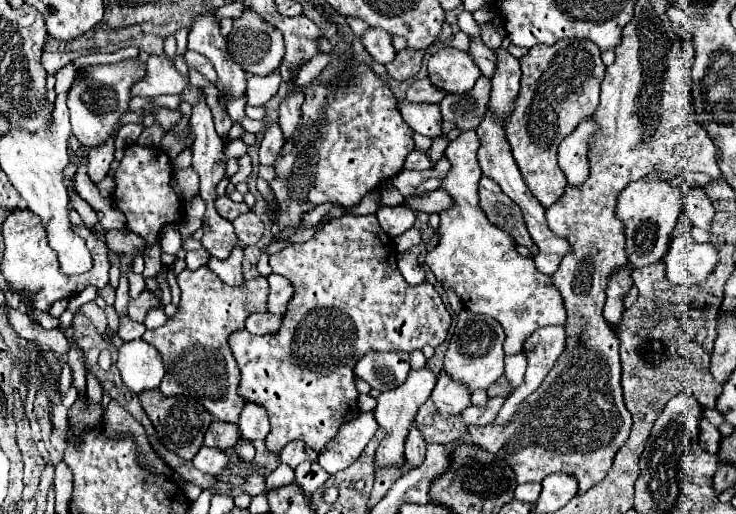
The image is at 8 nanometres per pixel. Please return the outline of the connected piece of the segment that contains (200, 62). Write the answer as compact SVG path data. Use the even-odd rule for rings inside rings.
M187 50L187 52L183 54L183 58L185 58L185 64L187 64L189 68L195 68L199 74L207 76L207 80L211 80L211 82L215 82L215 80L217 80L217 74L215 74L215 70L213 70L211 62L209 62L203 54L193 52L193 50Z

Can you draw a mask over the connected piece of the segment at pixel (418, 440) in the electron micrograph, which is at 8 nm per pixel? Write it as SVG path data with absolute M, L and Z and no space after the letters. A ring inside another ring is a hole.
M415 424L409 430L407 442L405 442L405 460L409 464L409 468L419 468L419 464L423 462L425 456L425 440L421 436L421 432L415 428Z

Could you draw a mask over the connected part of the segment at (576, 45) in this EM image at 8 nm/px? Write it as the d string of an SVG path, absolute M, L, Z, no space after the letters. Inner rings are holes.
M559 40L553 46L533 46L521 58L521 70L517 108L507 122L505 134L525 184L543 208L549 208L561 198L567 186L567 178L557 164L557 148L583 118L589 118L591 112L595 112L605 66L599 48L591 40Z

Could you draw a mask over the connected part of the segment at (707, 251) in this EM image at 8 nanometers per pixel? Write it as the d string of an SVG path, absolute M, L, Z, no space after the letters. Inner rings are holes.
M683 232L671 240L663 262L665 276L671 284L697 286L713 274L719 262L719 252L715 244L697 244L689 232Z

